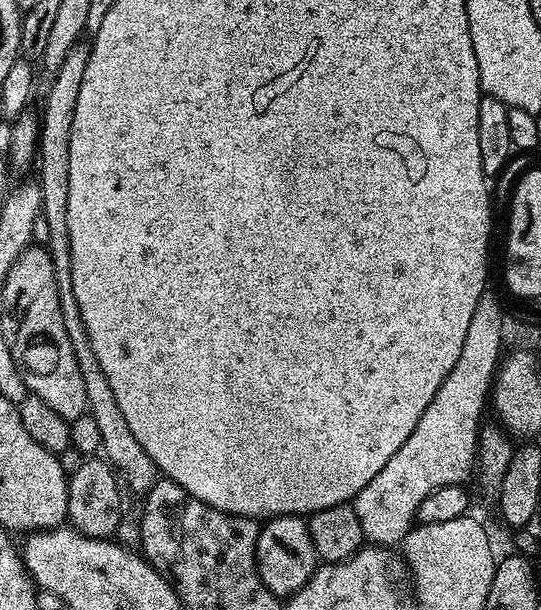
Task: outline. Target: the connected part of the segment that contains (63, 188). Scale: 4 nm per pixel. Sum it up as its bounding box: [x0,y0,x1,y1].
[35,42,159,494]

